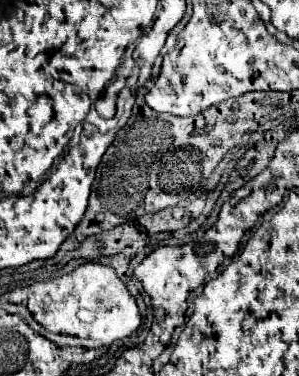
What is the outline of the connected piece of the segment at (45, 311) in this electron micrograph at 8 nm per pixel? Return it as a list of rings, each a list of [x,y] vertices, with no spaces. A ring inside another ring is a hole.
[[[85,263],[63,277],[55,277],[55,279],[25,287],[21,295],[33,295],[33,303],[29,303],[29,311],[33,319],[47,331],[69,333],[85,339],[91,337],[91,341],[97,341],[103,347],[107,347],[103,341],[107,341],[111,335],[113,335],[113,341],[123,339],[131,335],[141,323],[139,309],[135,305],[133,295],[127,291],[125,283],[115,275],[111,267],[99,265],[99,263]]]

